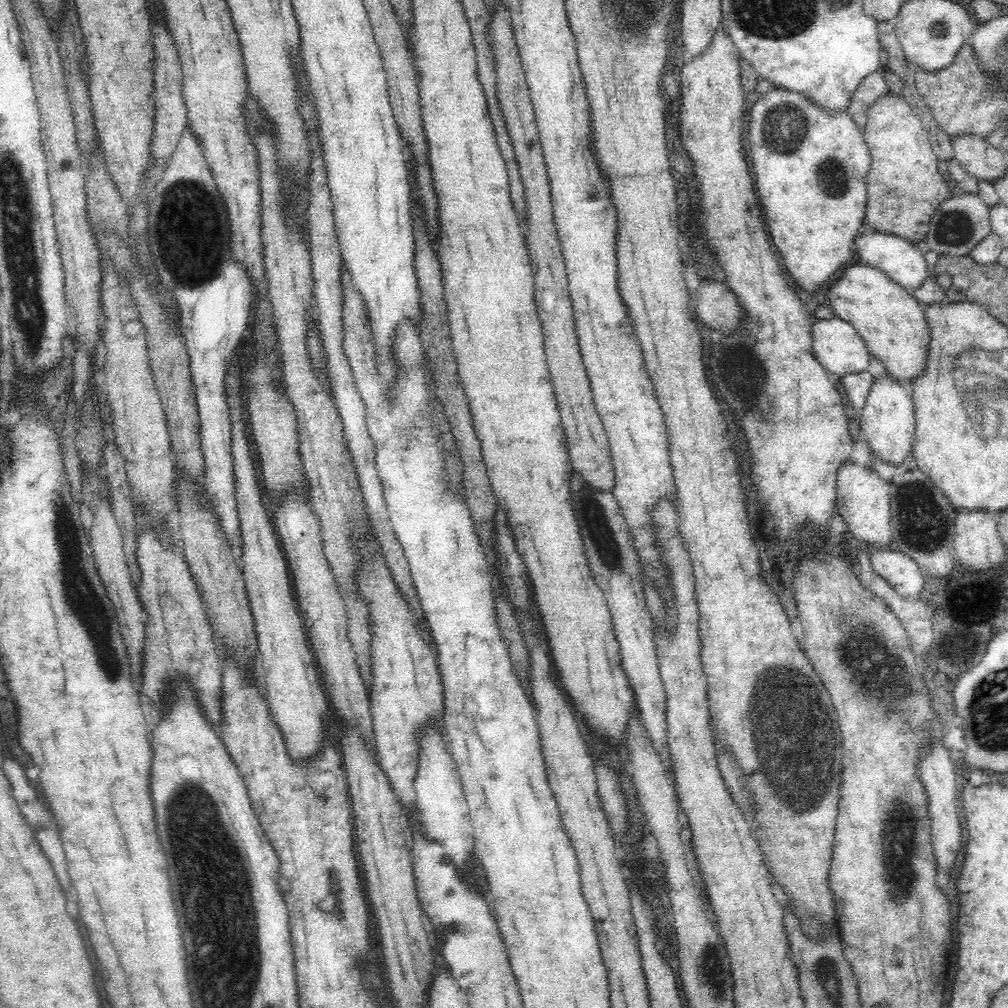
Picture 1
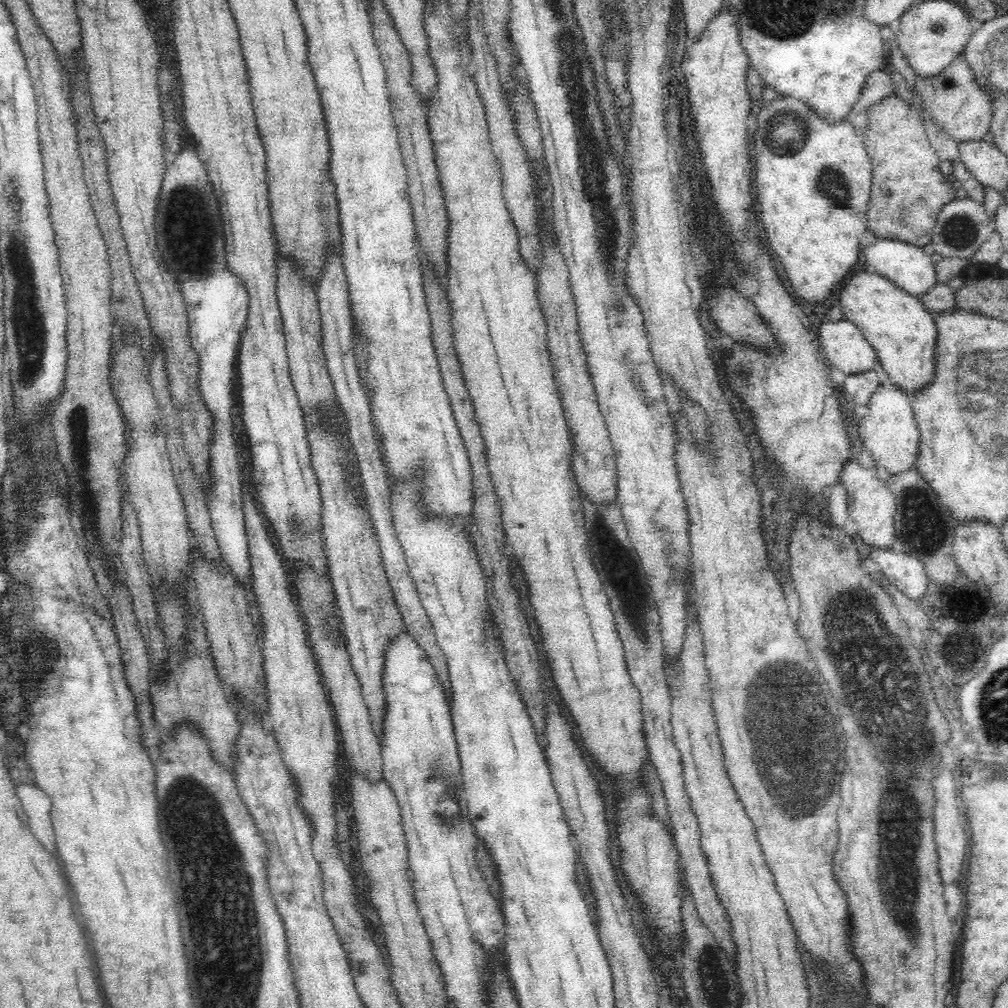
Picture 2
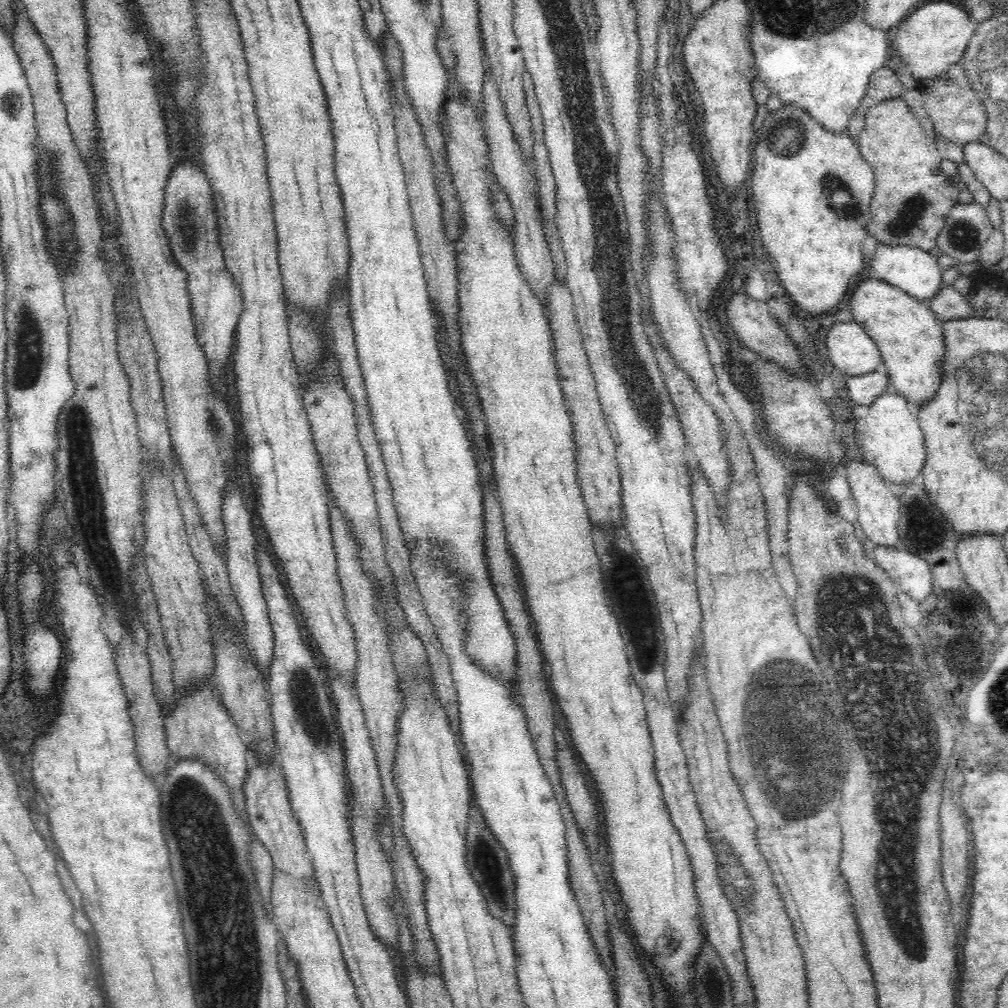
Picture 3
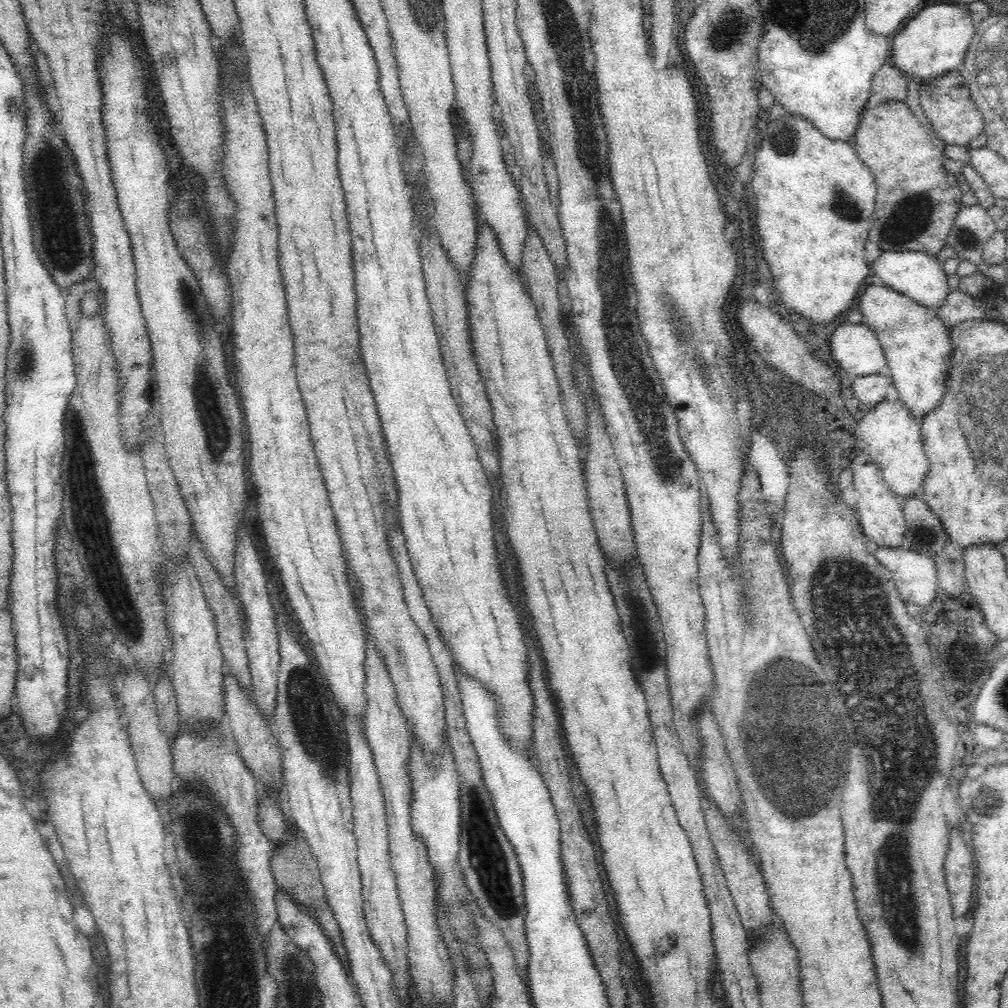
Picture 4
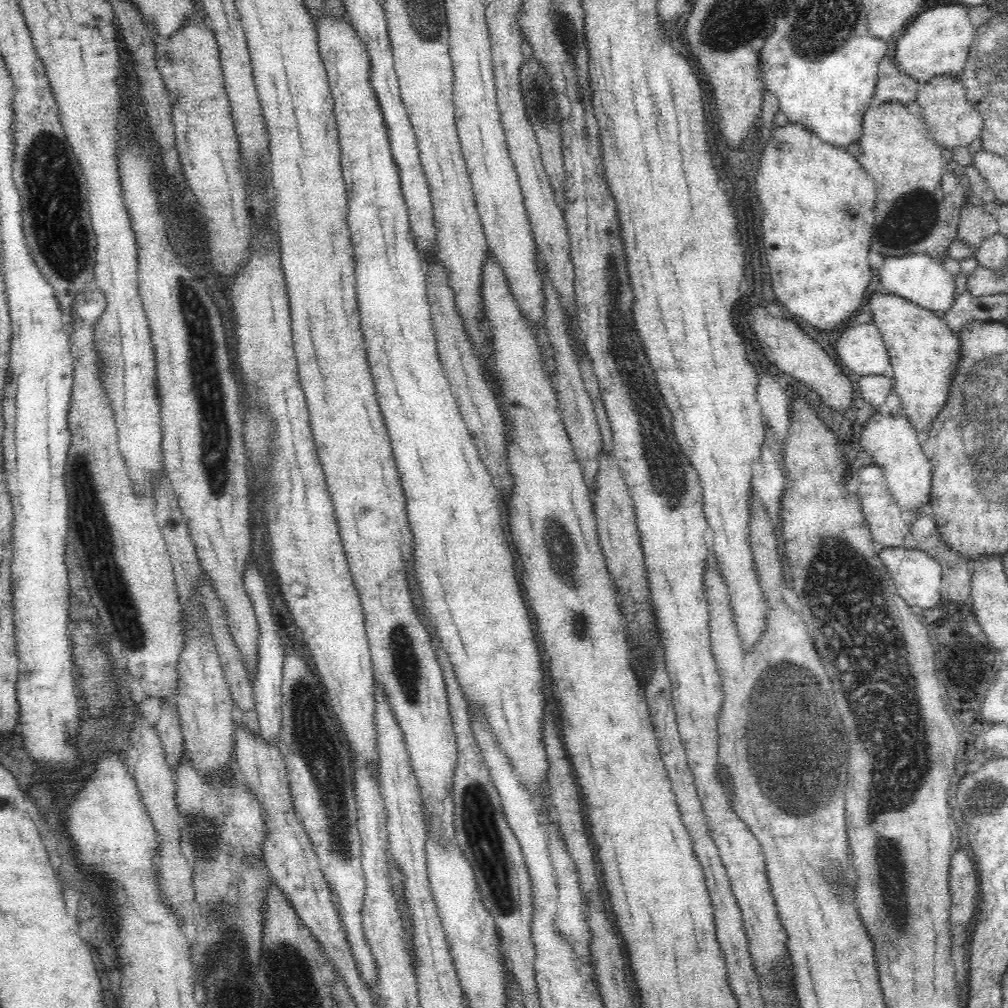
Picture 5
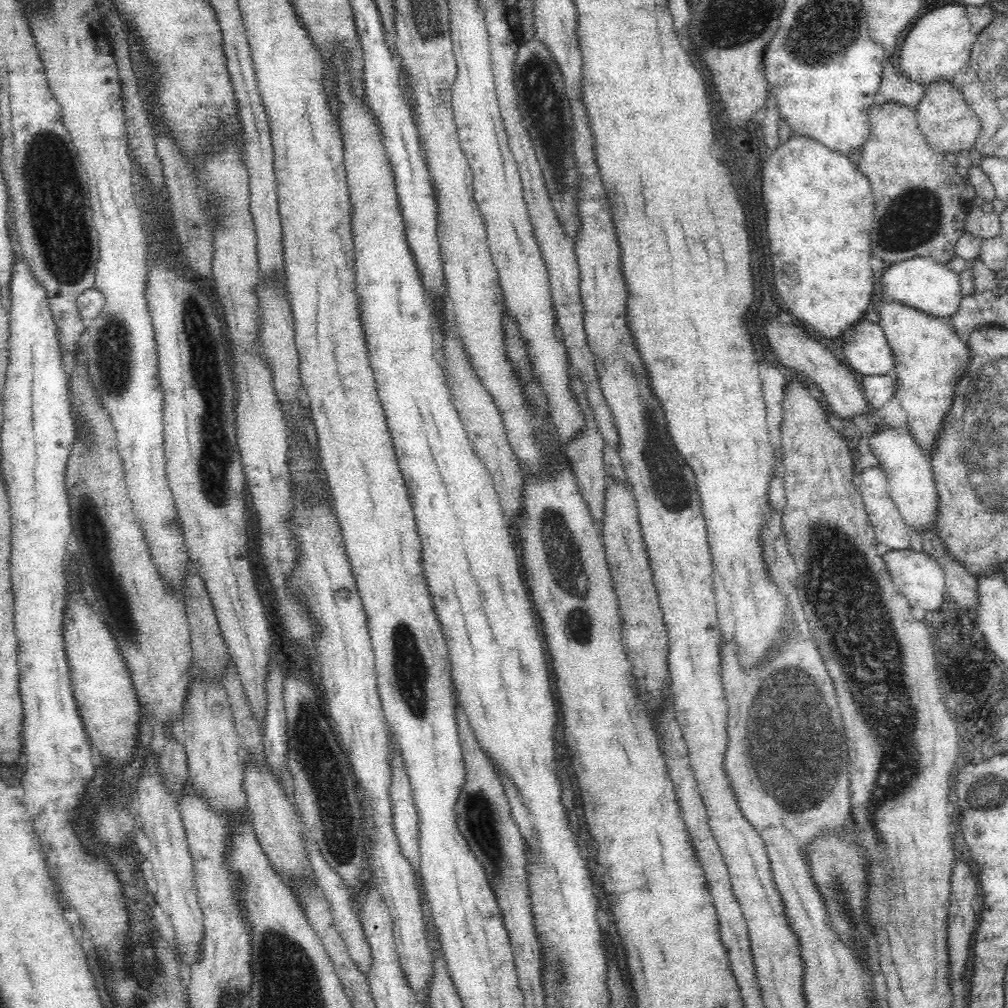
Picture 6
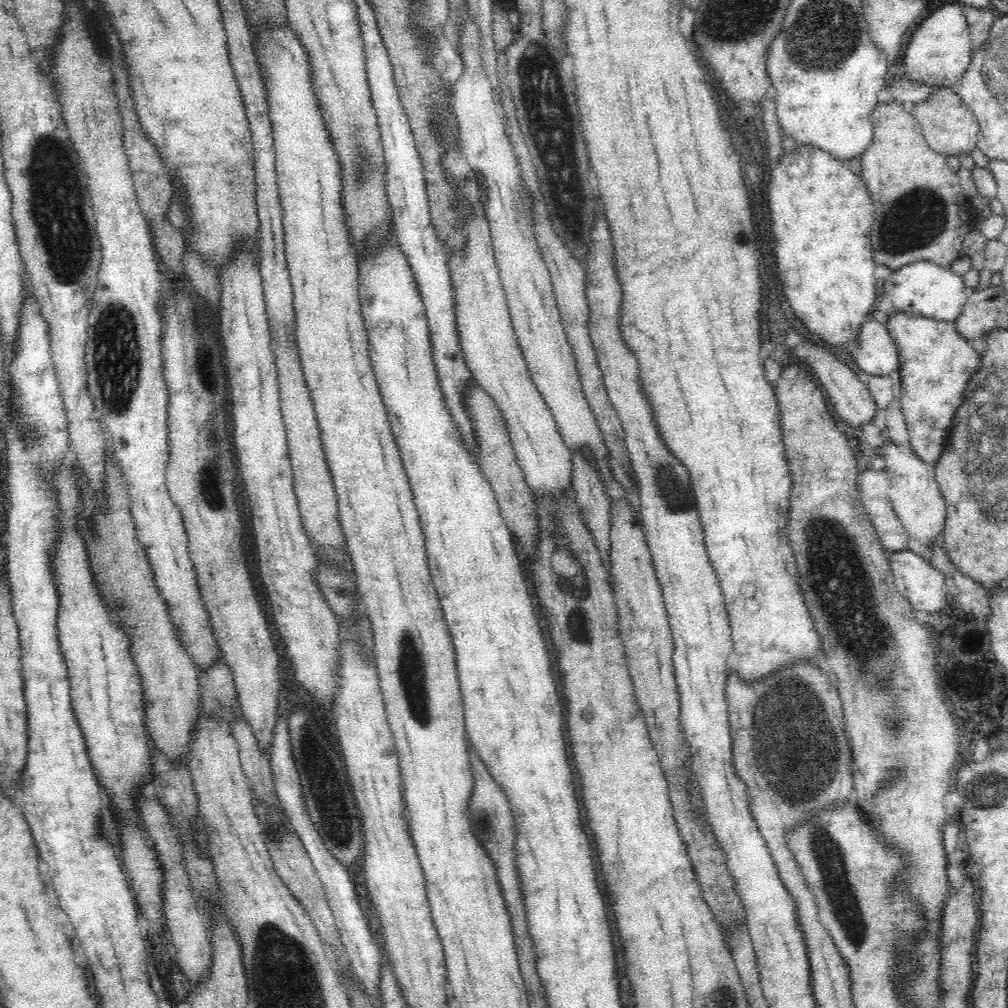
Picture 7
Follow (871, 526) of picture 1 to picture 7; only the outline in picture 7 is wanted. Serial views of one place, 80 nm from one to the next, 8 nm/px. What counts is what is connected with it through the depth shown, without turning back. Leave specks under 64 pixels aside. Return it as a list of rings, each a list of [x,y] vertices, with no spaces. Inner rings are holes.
[[[884,469],[861,472],[859,495],[878,535],[890,552],[908,549],[908,534],[889,497],[889,478]]]

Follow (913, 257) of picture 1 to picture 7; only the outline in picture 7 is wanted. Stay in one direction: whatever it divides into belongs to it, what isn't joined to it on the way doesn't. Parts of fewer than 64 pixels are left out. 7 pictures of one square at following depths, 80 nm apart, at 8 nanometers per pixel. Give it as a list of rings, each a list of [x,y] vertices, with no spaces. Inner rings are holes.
[[[915,261],[893,271],[884,282],[884,292],[897,310],[948,322],[955,322],[959,318],[969,296],[962,276],[930,261]]]

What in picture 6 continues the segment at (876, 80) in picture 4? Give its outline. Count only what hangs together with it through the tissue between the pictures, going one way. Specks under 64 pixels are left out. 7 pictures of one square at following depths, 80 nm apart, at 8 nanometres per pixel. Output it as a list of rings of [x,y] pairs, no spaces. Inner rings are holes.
[[[884,58],[878,94],[882,102],[896,101],[911,109],[916,108],[924,95],[924,86],[914,82],[908,75],[901,73],[894,59]]]

